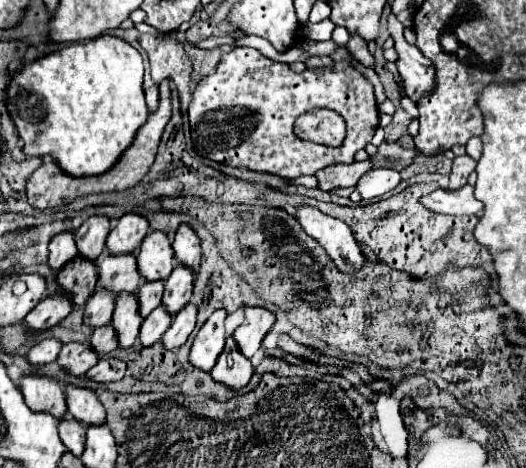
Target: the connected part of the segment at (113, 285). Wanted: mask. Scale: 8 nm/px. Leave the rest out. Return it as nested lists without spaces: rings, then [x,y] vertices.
[[[106,254],[102,260],[98,258],[98,284],[100,288],[112,292],[134,292],[138,288],[140,274],[136,266],[136,254]]]

